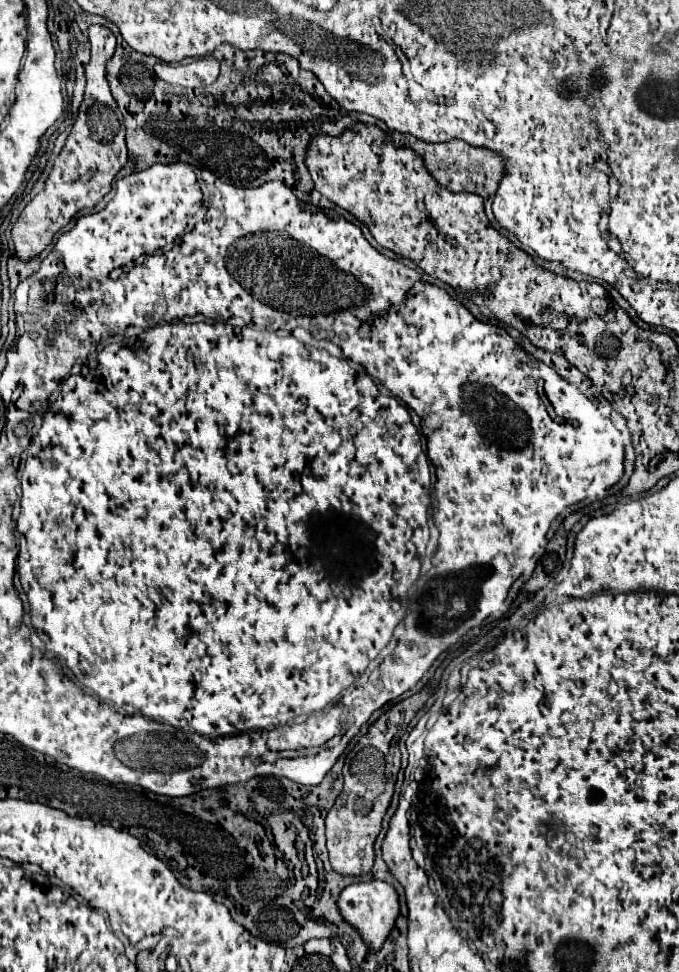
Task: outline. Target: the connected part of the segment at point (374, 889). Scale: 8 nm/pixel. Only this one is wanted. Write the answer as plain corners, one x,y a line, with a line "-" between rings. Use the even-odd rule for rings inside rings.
378,879
366,881
366,883
354,883
346,889
340,893
338,903
336,903
342,919
360,933
362,941
366,943
366,947
370,951
380,951
384,941
388,939
390,931
394,929
394,921
398,917
398,893
394,891
394,887
390,883
384,883
-
386,907
390,907
390,909
386,909

